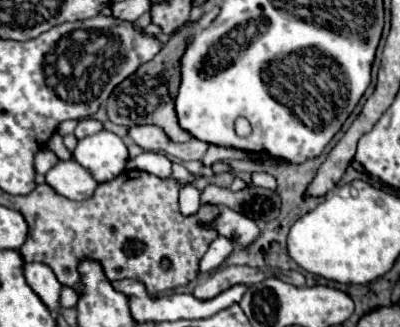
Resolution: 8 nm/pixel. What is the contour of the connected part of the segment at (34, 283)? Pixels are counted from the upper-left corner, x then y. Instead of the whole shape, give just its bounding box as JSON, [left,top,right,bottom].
[23,263,61,309]

